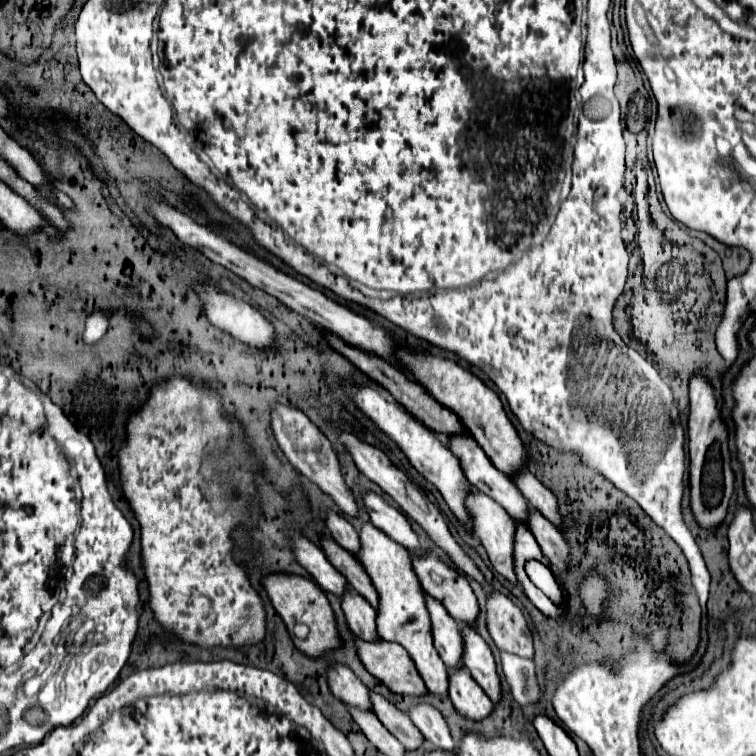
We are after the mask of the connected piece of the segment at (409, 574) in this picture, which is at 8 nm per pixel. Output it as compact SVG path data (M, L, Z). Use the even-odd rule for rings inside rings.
M362 523L360 531L360 549L356 553L356 561L366 569L366 573L372 579L374 589L378 591L378 615L376 615L376 631L378 637L384 641L396 641L400 643L408 655L412 657L420 677L424 679L428 691L446 695L448 691L448 669L444 667L440 655L436 655L436 649L432 645L432 633L428 623L428 609L424 607L422 587L416 579L416 573L412 571L412 563L408 563L408 549L384 535L378 527L372 523Z

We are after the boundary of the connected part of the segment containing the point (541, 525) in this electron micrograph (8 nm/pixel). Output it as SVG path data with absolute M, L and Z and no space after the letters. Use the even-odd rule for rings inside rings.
M528 507L528 529L532 531L532 535L536 537L540 549L544 551L546 559L558 567L564 569L566 561L568 561L568 553L570 547L568 543L562 539L562 533L536 509Z

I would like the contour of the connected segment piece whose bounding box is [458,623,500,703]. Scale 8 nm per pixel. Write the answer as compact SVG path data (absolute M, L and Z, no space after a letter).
M460 623L458 627L464 639L462 663L470 671L474 681L484 689L484 693L496 703L500 699L500 677L496 673L494 655L474 627L468 627L466 623Z

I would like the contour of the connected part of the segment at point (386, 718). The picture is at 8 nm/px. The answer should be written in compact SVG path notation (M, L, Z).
M370 691L370 703L376 713L376 717L384 723L384 727L406 747L406 749L418 749L422 745L422 735L414 727L414 723L408 719L406 713L398 711L390 701L386 701L380 693Z

